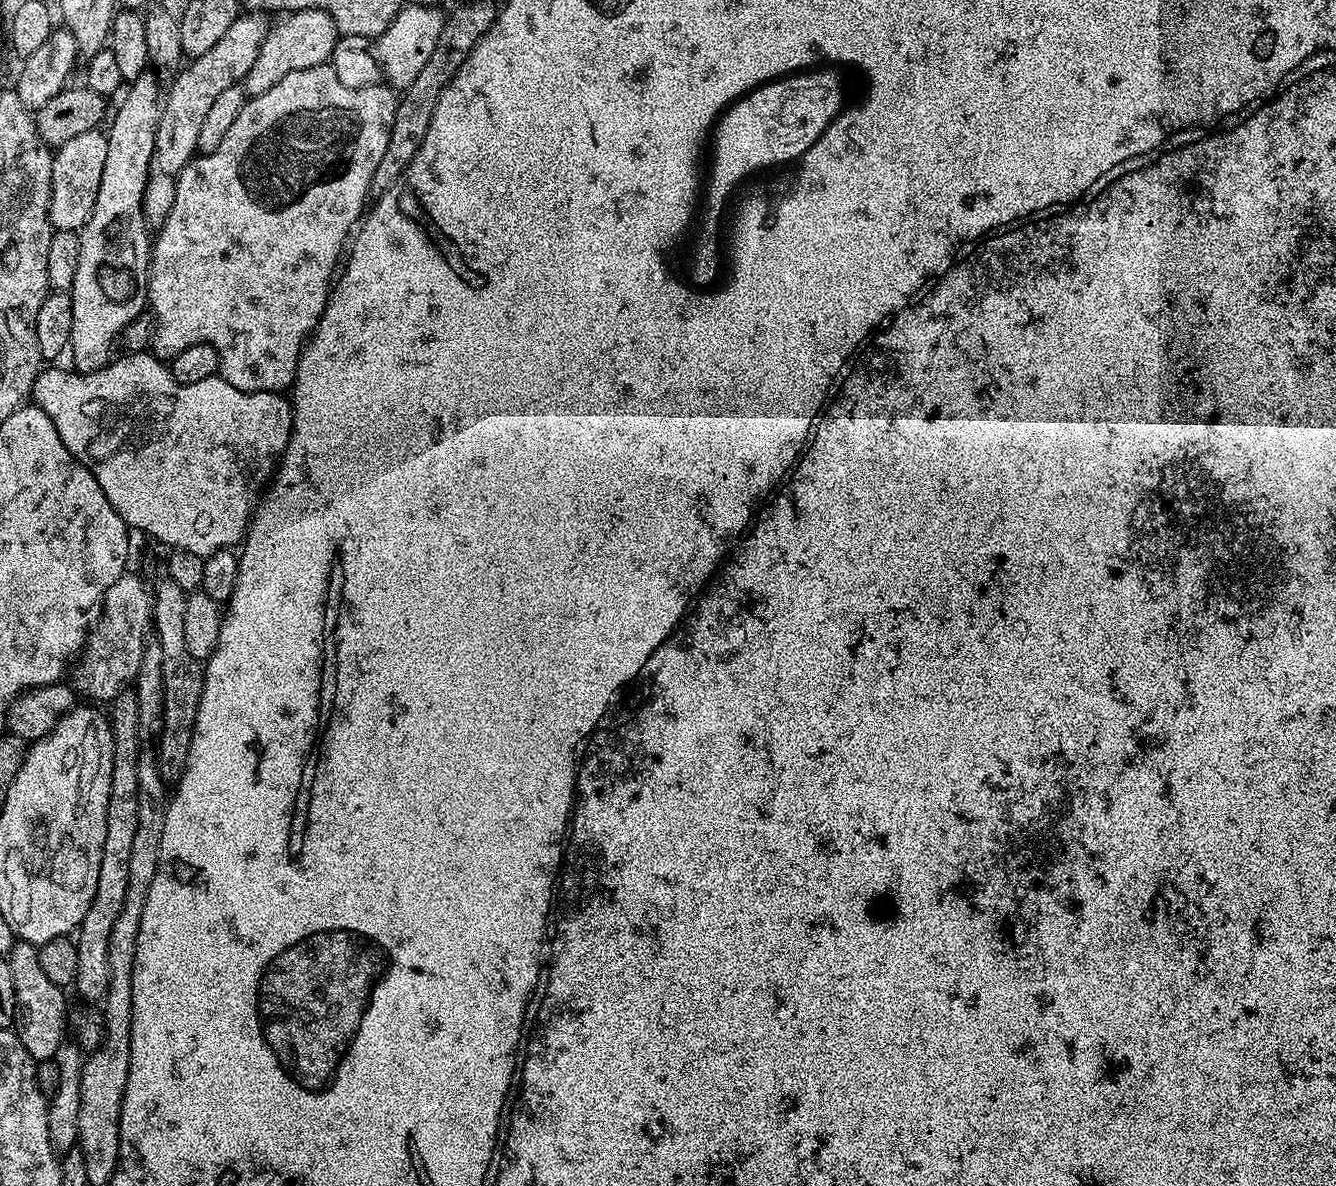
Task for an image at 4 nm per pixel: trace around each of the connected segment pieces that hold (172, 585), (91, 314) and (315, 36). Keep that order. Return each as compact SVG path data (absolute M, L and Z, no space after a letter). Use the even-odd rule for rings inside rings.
M163 578L154 584L152 625L154 638L162 646L162 686L164 687L164 727L155 741L156 765L166 782L175 782L184 772L190 754L192 728L196 724L198 702L202 698L204 664L186 650L185 619L188 593L177 582Z
M146 70L127 88L119 97L120 109L113 116L111 113L106 128L106 167L102 170L94 210L79 229L78 274L74 274L70 289L74 302L70 357L71 367L78 372L93 372L108 365L114 356L112 347L117 347L134 318L145 315L148 303L148 266L154 240L144 218L142 198L160 121L162 84L155 71Z
M307 8L301 12L289 12L277 24L268 29L268 36L258 50L258 58L254 58L254 66L243 78L245 93L249 97L266 94L270 86L282 82L286 74L294 74L294 70L310 70L319 64L327 64L332 59L332 51L338 39L336 23L322 10Z

